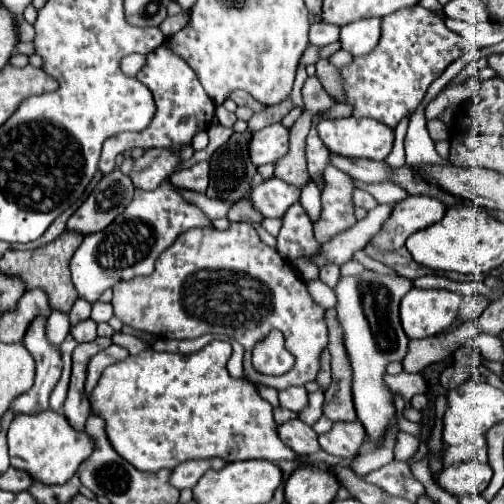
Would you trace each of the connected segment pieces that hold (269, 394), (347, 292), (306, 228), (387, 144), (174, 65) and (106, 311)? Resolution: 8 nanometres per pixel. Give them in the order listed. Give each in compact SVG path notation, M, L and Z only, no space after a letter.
M255 384L257 392L261 394L261 398L265 398L271 406L279 406L279 400L277 400L277 390L273 390L271 386L265 386L265 384Z
M365 270L359 276L339 278L335 286L337 294L337 316L343 326L343 344L347 348L351 366L353 366L353 400L359 422L365 426L367 436L373 442L385 434L395 406L391 400L391 390L383 384L385 368L391 360L401 360L407 352L409 338L401 330L399 302L413 288L413 280L397 276L389 278L387 274L377 274Z
M295 204L295 208L291 208L291 212L283 216L283 228L277 236L277 244L277 252L285 260L315 256L321 252L321 244L315 240L313 234L313 224L299 204Z
M339 118L317 124L325 146L339 156L385 160L393 148L393 128L373 118Z
M165 42L161 48L149 52L149 64L141 68L137 78L151 90L153 98L157 100L157 114L153 116L151 124L141 130L141 132L123 132L115 134L105 140L101 160L99 160L99 170L103 174L109 174L115 170L115 162L119 154L127 154L135 148L167 148L167 150L181 150L183 146L191 144L193 136L201 130L207 130L207 106L209 106L209 124L213 118L213 102L203 90L197 74L191 70L191 66L179 58L169 44Z
M95 302L95 304L93 304L91 320L95 320L95 322L107 322L111 316L113 316L111 304L103 304L103 302Z

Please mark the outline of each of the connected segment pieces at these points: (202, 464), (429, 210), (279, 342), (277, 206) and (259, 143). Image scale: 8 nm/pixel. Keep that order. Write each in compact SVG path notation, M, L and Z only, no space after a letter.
M209 458L209 460L187 460L181 462L177 468L171 470L169 484L177 490L183 488L193 488L197 480L207 472L207 470L221 470L225 466L225 460L221 458Z
M407 196L405 200L393 206L393 214L385 220L379 234L371 240L371 244L381 250L397 250L405 244L407 236L439 222L447 212L447 206L433 196Z
M271 330L253 348L253 366L263 374L285 374L293 362L293 354L287 352L285 338L279 330Z
M273 176L251 188L249 200L253 202L253 208L265 218L281 218L295 202L299 202L299 194L299 188Z
M271 124L259 132L253 132L249 140L249 158L255 166L277 162L289 150L289 130L281 124Z

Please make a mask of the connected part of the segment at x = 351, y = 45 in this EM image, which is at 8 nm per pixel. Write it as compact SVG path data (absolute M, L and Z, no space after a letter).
M367 18L343 26L339 40L343 44L343 50L351 52L353 56L363 56L377 46L379 36L381 36L381 18Z

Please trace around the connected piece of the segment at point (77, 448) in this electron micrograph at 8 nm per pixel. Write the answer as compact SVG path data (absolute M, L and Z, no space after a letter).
M45 410L35 416L21 414L15 418L7 430L7 446L11 466L27 472L35 482L45 486L65 484L69 478L73 478L79 464L93 452L93 440L85 432L73 430L67 418L53 410Z

